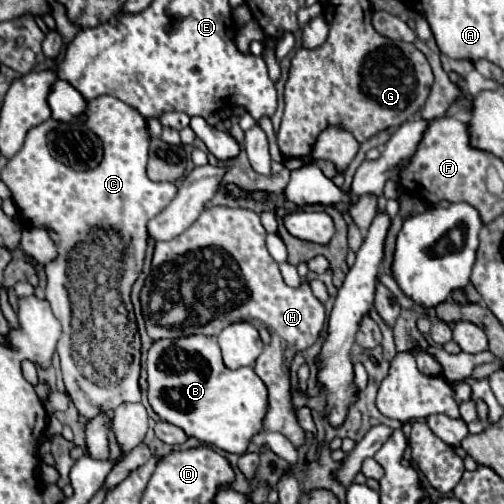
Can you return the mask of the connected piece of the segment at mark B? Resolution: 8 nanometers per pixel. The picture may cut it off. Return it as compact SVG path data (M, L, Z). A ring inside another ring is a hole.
M192 335L192 337L178 337L176 341L172 339L152 341L148 349L148 359L146 359L146 373L148 373L150 407L160 419L180 427L188 437L196 437L198 441L208 443L212 447L242 455L248 447L250 437L254 433L260 433L262 419L264 419L266 405L268 405L266 385L250 367L240 367L236 371L228 369L222 363L220 347L214 337Z

